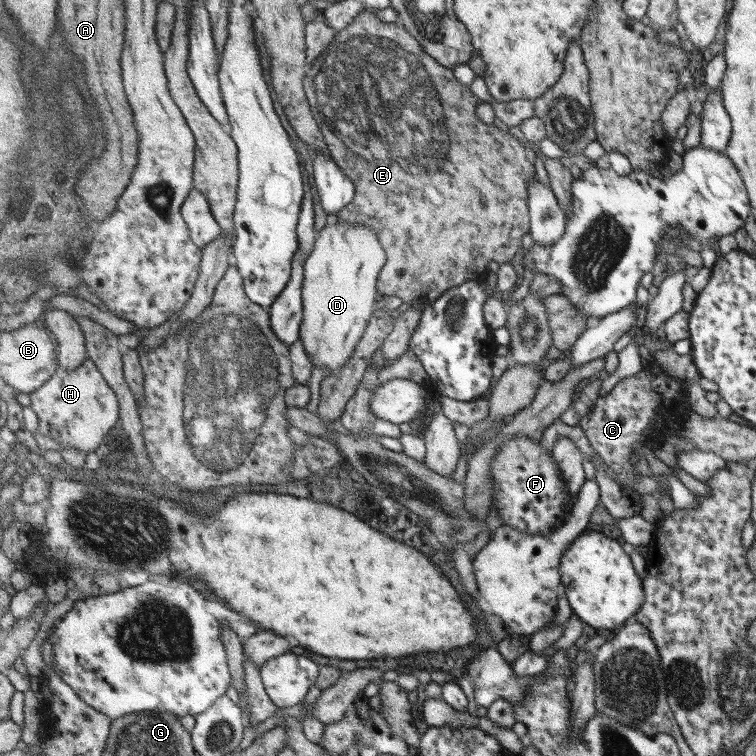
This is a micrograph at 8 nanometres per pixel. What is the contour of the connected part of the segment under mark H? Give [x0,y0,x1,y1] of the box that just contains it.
[30,358,121,454]

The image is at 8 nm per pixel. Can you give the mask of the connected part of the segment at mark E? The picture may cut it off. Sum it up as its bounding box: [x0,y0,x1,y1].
[304,7,536,311]

